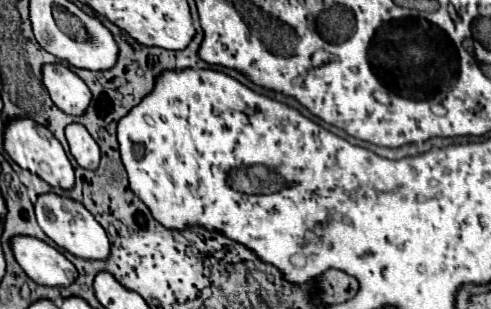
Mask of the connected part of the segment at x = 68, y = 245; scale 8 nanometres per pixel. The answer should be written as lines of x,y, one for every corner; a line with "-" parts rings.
54,192
40,194
34,204
34,212
36,212
36,220
38,220
38,226
42,228
42,232
50,240
54,240
60,248
64,248
70,254
84,258
84,260
106,260
108,258
110,242
108,242
104,228
94,220
94,216
78,200
64,198

